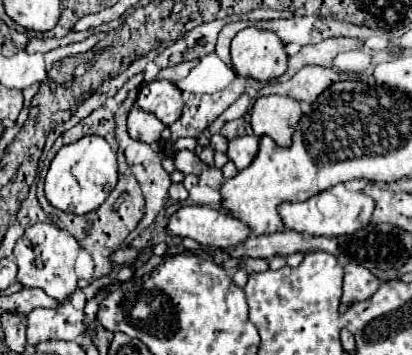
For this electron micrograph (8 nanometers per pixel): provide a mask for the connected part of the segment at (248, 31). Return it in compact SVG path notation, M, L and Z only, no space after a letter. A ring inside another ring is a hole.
M245 28L231 42L231 62L237 76L257 82L275 80L287 70L285 44L269 30Z

